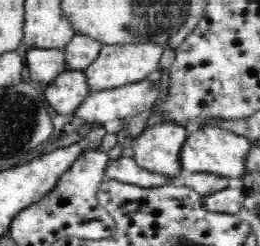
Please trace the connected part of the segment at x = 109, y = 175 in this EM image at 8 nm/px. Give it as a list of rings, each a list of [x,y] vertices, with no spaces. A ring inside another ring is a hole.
[[[122,156],[117,161],[107,163],[105,178],[138,185],[139,187],[169,185],[172,180],[167,176],[163,176],[163,174],[143,169],[133,158]]]

